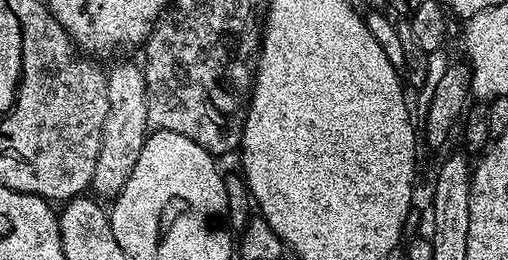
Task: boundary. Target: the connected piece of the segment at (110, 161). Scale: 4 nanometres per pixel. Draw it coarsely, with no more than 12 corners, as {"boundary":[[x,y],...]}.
{"boundary":[[143,69],[107,77],[108,108],[90,185],[124,188],[150,130]]}

